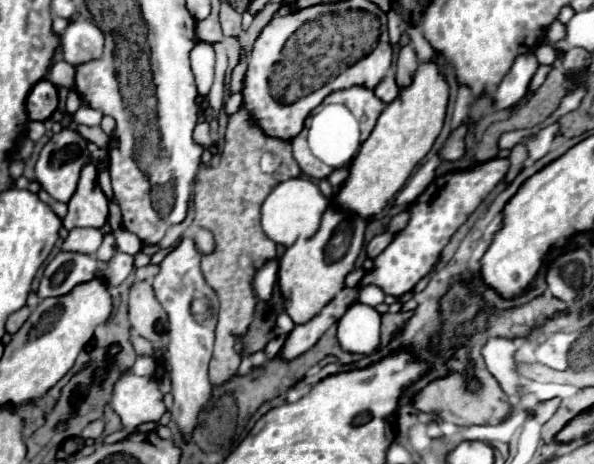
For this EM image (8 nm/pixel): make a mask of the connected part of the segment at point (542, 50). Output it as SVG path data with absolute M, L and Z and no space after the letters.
M541 44L535 50L535 56L541 58L541 64L553 64L555 62L555 50L549 44Z

